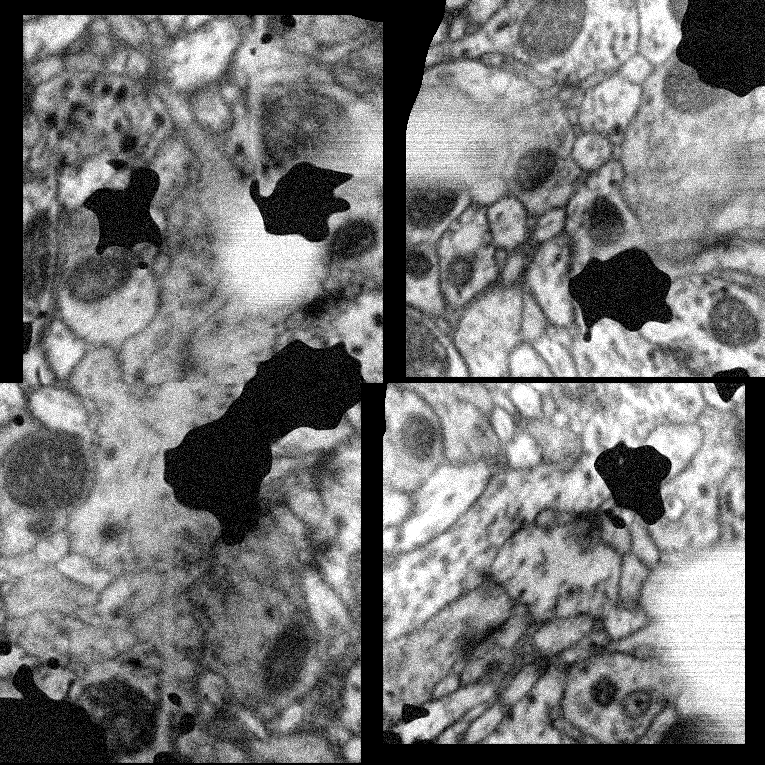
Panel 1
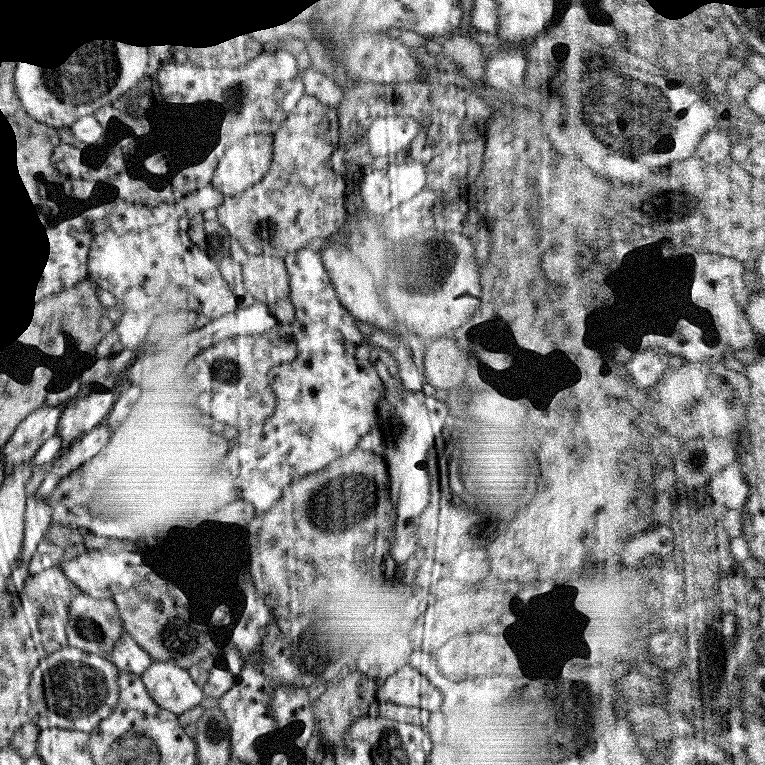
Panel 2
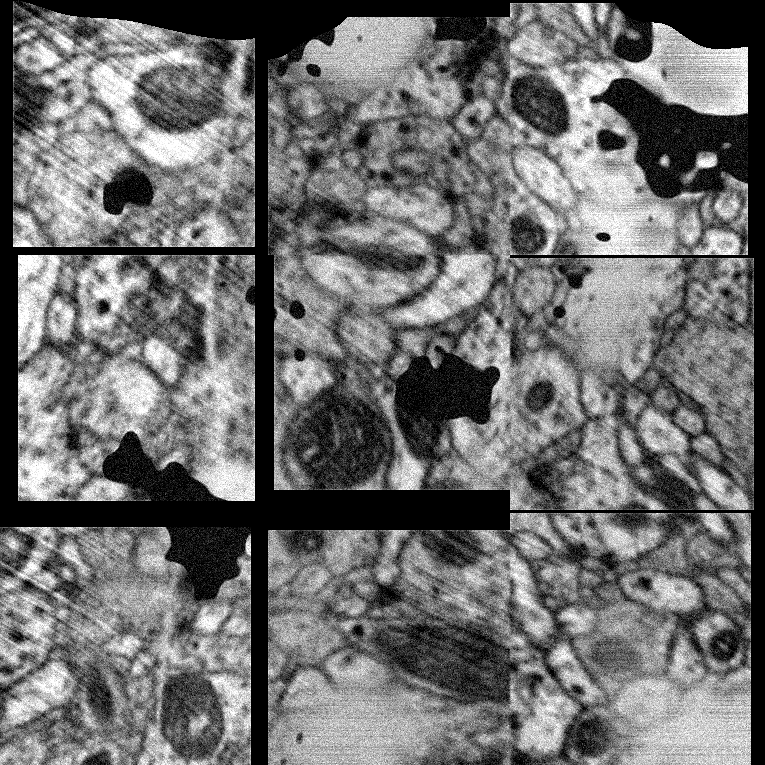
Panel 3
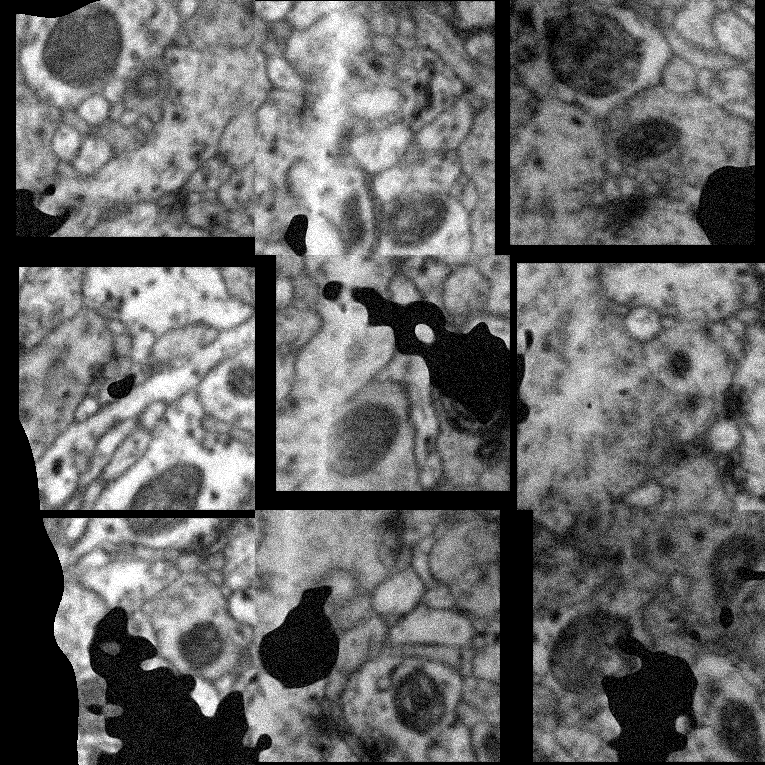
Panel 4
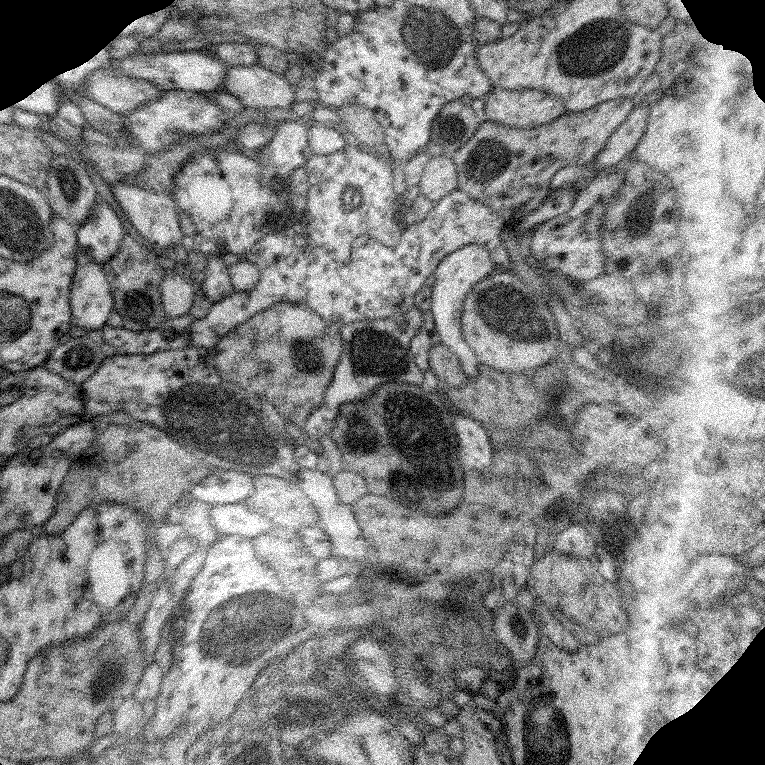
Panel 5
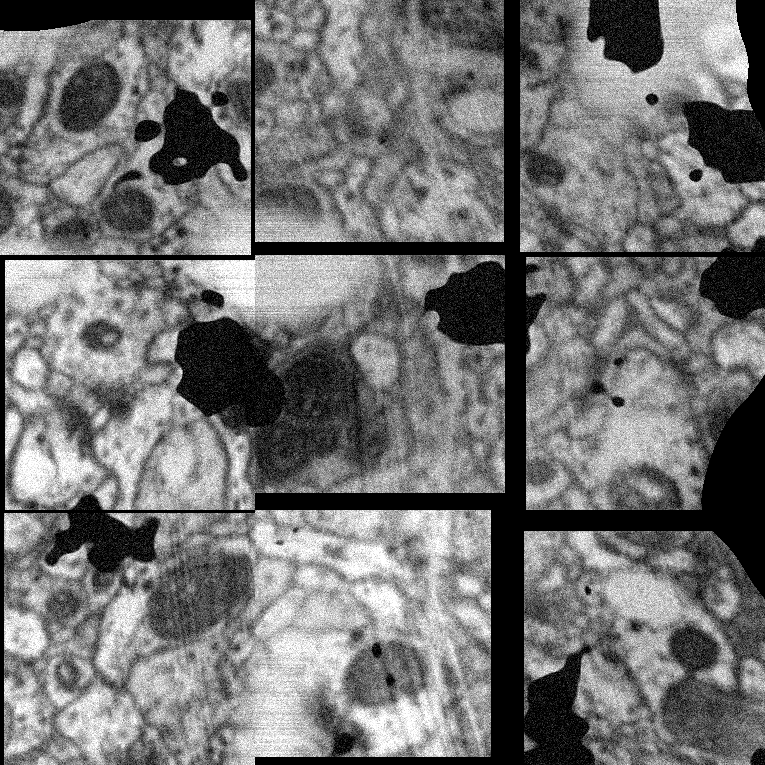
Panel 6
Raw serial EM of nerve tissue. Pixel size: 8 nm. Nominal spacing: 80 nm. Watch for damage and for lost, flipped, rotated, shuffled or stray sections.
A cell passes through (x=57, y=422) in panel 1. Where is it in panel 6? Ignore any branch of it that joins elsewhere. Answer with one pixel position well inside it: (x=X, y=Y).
(x=380, y=360)

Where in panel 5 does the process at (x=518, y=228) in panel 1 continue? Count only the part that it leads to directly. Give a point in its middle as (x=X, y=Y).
(x=91, y=300)

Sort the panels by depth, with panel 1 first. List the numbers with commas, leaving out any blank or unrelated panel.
1, 4, 2, 3, 5, 6

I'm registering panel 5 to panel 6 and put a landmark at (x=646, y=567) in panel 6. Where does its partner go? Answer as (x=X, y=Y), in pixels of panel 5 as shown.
(x=513, y=758)

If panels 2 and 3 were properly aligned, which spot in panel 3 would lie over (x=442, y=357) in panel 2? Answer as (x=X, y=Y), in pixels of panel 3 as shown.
(x=358, y=322)

